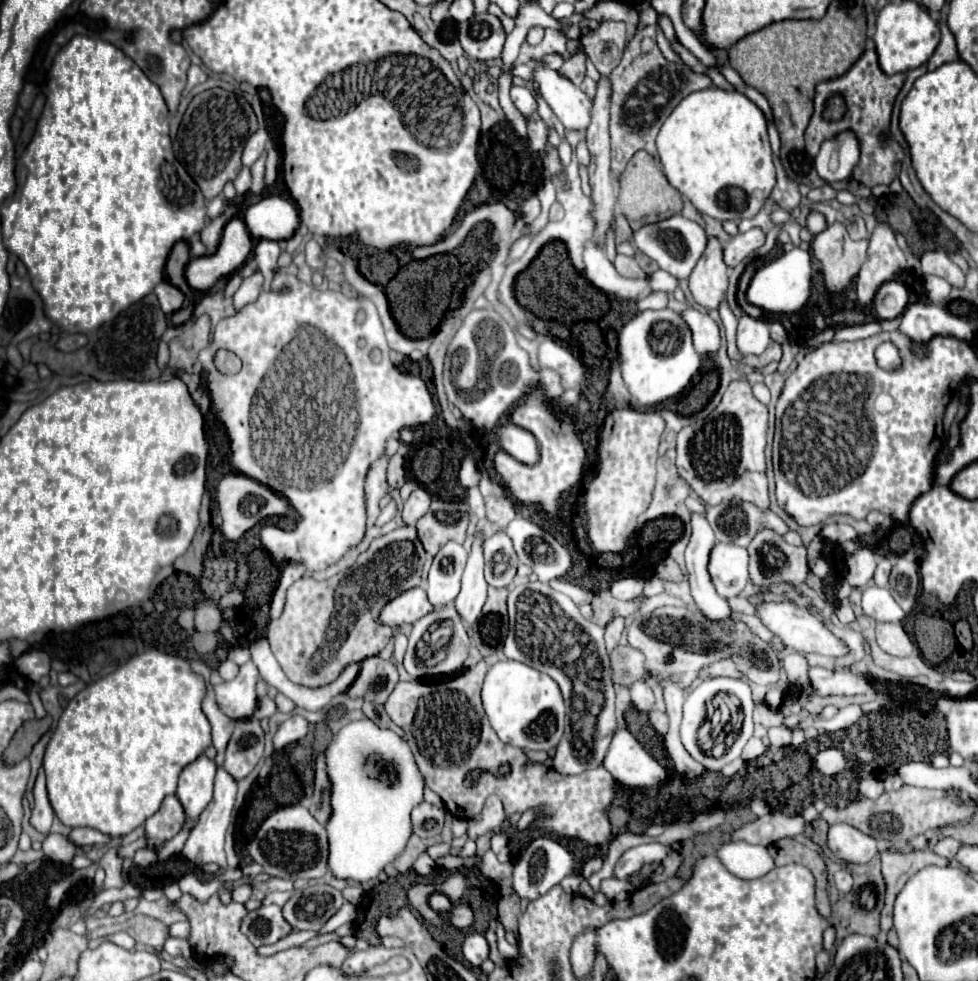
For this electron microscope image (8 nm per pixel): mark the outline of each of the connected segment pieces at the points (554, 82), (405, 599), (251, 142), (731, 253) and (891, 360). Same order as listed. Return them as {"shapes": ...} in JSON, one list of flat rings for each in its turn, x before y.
{"shapes":[[[540,62,534,64,532,78,538,84,540,96,548,102,566,130,588,128,592,100,578,86,570,84,570,80,566,80,566,76,558,70,552,70]],[[416,586,402,592,402,596,390,600,390,604,382,608,378,620,390,628,396,628,402,624,414,624,418,618,426,616,432,610,434,606,428,602,426,590,422,586]],[[264,128,256,130,256,132,248,138,248,142,246,142,246,146,244,146,244,152,242,152,242,164,244,164,244,166,252,166,252,164,262,156,268,138,270,138,270,136,268,136,268,132,266,132]],[[752,228,744,234,736,234,730,238,730,242,724,246,724,262,728,268,734,268,740,264,748,254,758,250,764,244,766,234,760,228]],[[884,342,876,348,876,364,884,370,898,370,902,366,902,358,898,354,898,348,890,342]]]}

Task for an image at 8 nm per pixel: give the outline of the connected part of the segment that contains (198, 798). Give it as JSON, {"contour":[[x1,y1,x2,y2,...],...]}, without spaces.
{"contour":[[204,754,198,756,198,760,190,762,180,772,176,796,180,798,188,818,196,820,200,816,200,812,212,800,214,774,216,774,216,764,214,764,214,760,210,760]]}

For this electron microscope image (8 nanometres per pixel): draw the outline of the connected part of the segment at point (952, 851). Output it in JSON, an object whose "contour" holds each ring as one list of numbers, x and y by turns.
{"contour":[[942,838,942,840,934,846,934,852,936,852,938,856,944,856,944,858,952,860,952,858,956,856,958,848,960,848,960,844,958,844,956,840,952,840,952,838]]}

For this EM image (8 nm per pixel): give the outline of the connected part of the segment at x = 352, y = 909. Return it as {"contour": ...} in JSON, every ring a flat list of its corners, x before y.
{"contour":[[344,902,344,906,318,930,318,934,330,934,330,932,334,932,336,928,340,928,342,924,354,922,354,918,356,918,356,906,350,904,350,902]]}

